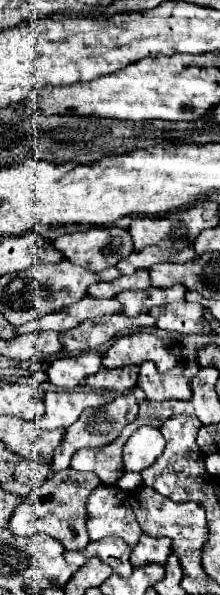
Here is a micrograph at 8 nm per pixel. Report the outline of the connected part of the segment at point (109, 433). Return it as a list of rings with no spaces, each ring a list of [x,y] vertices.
[[[132,392],[114,398],[110,404],[96,406],[96,408],[86,408],[80,414],[80,418],[70,428],[66,428],[64,442],[58,446],[58,450],[54,454],[54,460],[52,460],[52,472],[66,470],[70,466],[70,458],[72,458],[72,454],[76,450],[90,448],[90,446],[92,448],[98,448],[98,446],[106,446],[108,442],[112,442],[128,422],[134,422],[136,414],[138,414],[138,402],[136,402],[136,398],[134,398]]]

